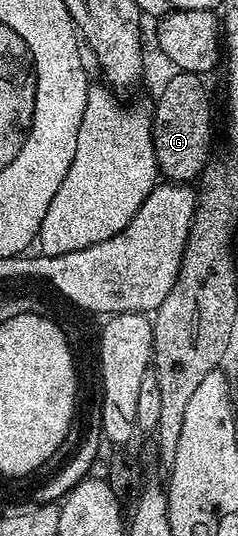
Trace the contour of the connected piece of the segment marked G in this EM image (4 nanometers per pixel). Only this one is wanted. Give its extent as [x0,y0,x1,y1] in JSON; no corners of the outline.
[152,70,211,184]

